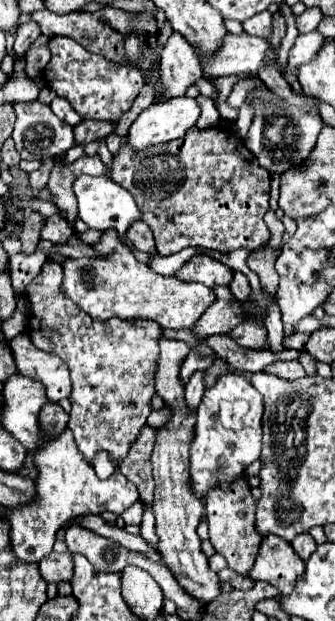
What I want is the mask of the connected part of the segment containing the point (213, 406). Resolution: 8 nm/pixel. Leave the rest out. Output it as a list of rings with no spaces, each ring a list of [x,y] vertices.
[[[225,373],[211,389],[205,389],[205,395],[197,407],[197,427],[195,439],[191,443],[191,481],[193,491],[201,499],[205,499],[209,487],[213,487],[215,483],[227,489],[229,483],[233,483],[247,465],[259,459],[261,415],[261,395],[257,393],[257,389],[253,389],[245,375]]]

